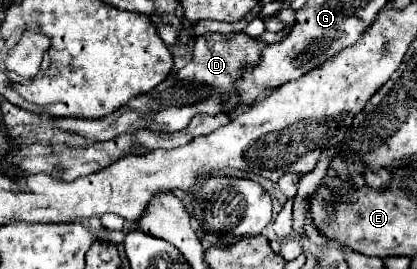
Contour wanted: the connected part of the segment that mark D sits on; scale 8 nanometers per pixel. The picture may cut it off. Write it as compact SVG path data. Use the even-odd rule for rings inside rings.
M201 34L195 38L193 60L165 78L159 86L151 92L139 94L131 98L123 108L111 112L103 118L57 118L51 120L53 128L63 132L73 132L83 138L91 138L97 142L113 140L127 130L147 128L153 132L177 132L179 128L187 126L187 122L197 114L217 114L223 110L223 104L235 104L235 86L233 82L239 80L245 62L259 62L259 50L265 48L265 42L259 42L247 34L223 36L223 34Z

